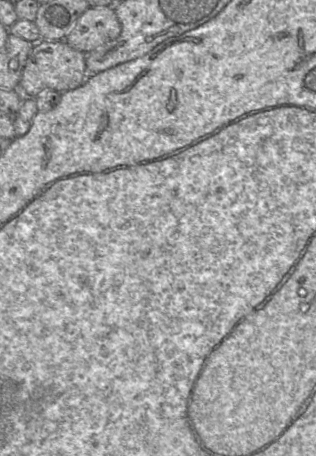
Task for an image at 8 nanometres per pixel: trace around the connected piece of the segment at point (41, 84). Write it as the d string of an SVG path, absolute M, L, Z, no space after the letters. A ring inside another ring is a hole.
M40 40L34 43L23 69L19 91L24 97L36 97L45 90L64 93L81 86L89 76L86 55L71 48L66 40Z

